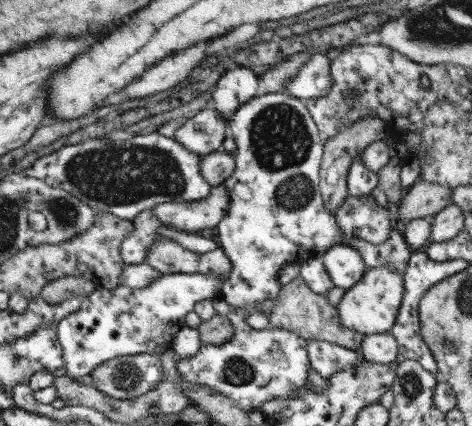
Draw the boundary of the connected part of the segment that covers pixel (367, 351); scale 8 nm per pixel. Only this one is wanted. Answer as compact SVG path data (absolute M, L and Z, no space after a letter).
M389 331L364 335L358 351L365 361L375 364L393 362L398 353L396 340Z

